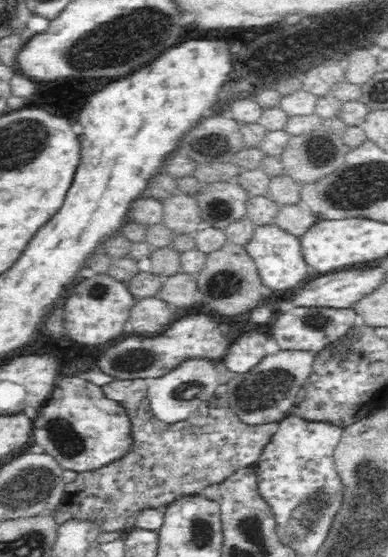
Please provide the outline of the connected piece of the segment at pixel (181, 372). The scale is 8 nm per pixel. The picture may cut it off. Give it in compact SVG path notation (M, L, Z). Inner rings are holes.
M188 359L179 369L164 374L162 378L148 379L147 397L151 412L162 422L174 424L186 420L198 406L208 400L216 390L216 364L211 359Z

